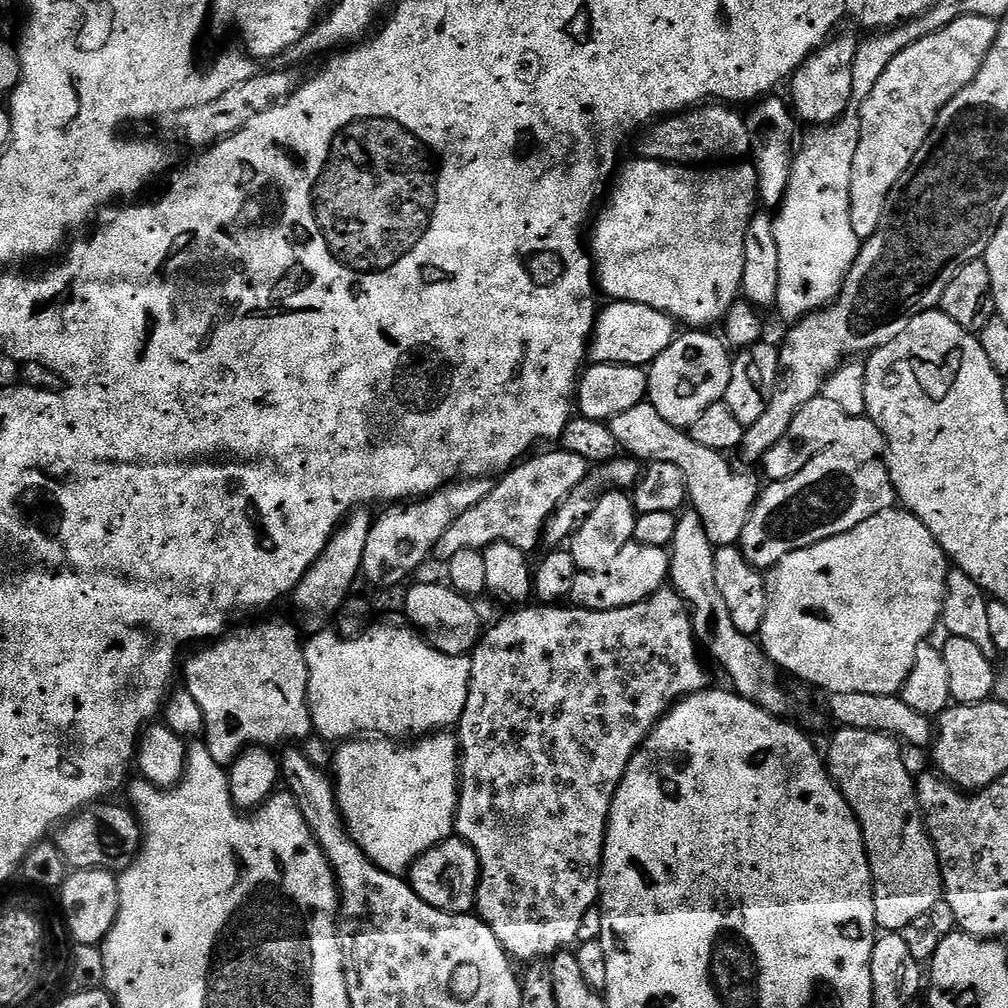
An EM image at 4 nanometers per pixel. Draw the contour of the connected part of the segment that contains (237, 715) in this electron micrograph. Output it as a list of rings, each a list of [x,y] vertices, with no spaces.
[[[264,620],[261,624],[248,623],[252,622],[244,622],[239,626],[233,627],[231,631],[219,637],[211,646],[205,647],[208,649],[206,649],[201,656],[194,657],[193,660],[189,662],[188,669],[186,669],[185,672],[183,669],[182,672],[182,680],[184,676],[183,687],[194,698],[194,702],[198,702],[198,706],[202,706],[206,737],[208,736],[208,740],[206,739],[206,747],[210,750],[214,762],[218,762],[225,766],[231,766],[232,763],[244,753],[246,748],[263,746],[272,750],[277,747],[275,744],[280,744],[279,746],[288,746],[293,742],[304,742],[308,737],[312,736],[314,732],[312,727],[312,715],[308,709],[308,667],[306,666],[306,658],[304,657],[304,644],[302,643],[301,629],[297,627],[293,621],[292,625],[288,620]]]

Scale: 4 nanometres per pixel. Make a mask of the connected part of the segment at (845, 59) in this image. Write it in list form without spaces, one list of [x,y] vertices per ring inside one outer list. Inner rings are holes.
[[[836,34],[828,43],[806,57],[802,66],[790,78],[792,96],[790,107],[801,121],[808,126],[827,126],[836,123],[853,107],[854,58],[856,57],[857,37]],[[804,119],[804,120],[803,120]]]

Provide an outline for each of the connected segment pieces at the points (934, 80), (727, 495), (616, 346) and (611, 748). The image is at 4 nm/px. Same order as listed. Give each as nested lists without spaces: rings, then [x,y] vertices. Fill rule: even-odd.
[[[963,16],[950,22],[950,26],[902,50],[894,62],[882,70],[882,78],[874,82],[874,90],[870,90],[868,97],[859,101],[860,141],[854,154],[854,170],[850,178],[850,226],[854,226],[854,234],[860,241],[868,240],[878,230],[884,211],[888,209],[888,195],[906,170],[910,170],[946,102],[950,102],[950,98],[954,98],[954,94],[958,94],[978,74],[986,54],[990,54],[994,46],[997,31],[997,21],[986,16]]]
[[[650,402],[639,404],[618,414],[610,422],[612,432],[617,438],[619,447],[623,449],[629,457],[635,458],[641,462],[655,462],[661,458],[673,461],[686,474],[688,483],[688,494],[690,504],[693,504],[695,513],[702,518],[706,526],[706,534],[710,538],[713,546],[736,546],[739,545],[740,535],[746,530],[746,522],[756,505],[756,499],[759,498],[762,491],[762,483],[756,476],[751,476],[748,472],[735,472],[732,464],[728,461],[729,457],[718,450],[710,450],[710,446],[701,446],[694,442],[694,438],[683,428],[676,428]]]
[[[629,300],[612,302],[609,305],[609,308],[601,307],[596,318],[596,330],[590,345],[592,364],[651,365],[678,335],[677,321],[664,312]]]
[[[665,586],[656,592],[650,598],[646,598],[642,602],[638,602],[634,606],[626,606],[618,610],[606,610],[605,612],[595,612],[594,610],[586,610],[575,606],[539,606],[540,608],[530,608],[531,606],[520,606],[509,616],[504,616],[492,629],[485,631],[481,635],[479,644],[476,645],[471,653],[472,661],[472,677],[470,678],[470,686],[468,687],[468,697],[466,698],[466,710],[462,714],[458,725],[458,743],[460,745],[460,803],[456,808],[456,822],[454,832],[461,840],[467,840],[471,844],[472,849],[480,858],[480,886],[476,891],[476,907],[475,915],[483,920],[486,926],[490,926],[490,930],[494,930],[494,938],[498,938],[498,942],[504,949],[508,951],[509,957],[513,961],[519,962],[540,962],[545,958],[551,958],[558,952],[571,949],[573,945],[580,940],[580,927],[584,921],[584,916],[591,908],[597,907],[600,898],[600,867],[604,864],[604,842],[608,838],[608,816],[612,813],[612,800],[616,797],[618,786],[622,782],[622,778],[626,774],[628,764],[632,760],[632,756],[644,746],[644,740],[651,735],[653,728],[659,723],[660,719],[670,711],[684,697],[692,695],[694,692],[702,692],[709,687],[708,668],[704,665],[704,660],[700,657],[702,653],[701,645],[698,643],[696,630],[692,625],[692,609],[687,601],[680,596],[680,593],[672,586]]]

